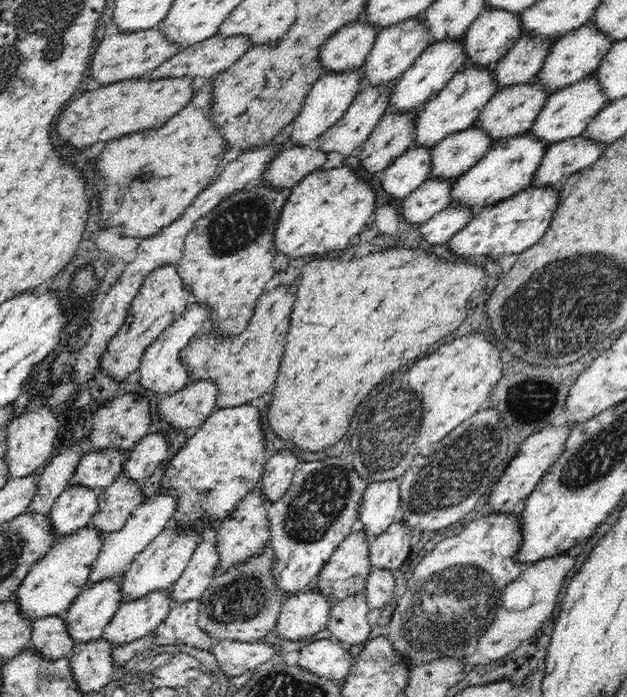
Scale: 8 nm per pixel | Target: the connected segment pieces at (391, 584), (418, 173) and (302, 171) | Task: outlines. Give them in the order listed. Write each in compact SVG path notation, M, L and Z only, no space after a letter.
M376 567L368 575L365 584L365 597L370 609L384 609L386 604L396 598L394 596L396 579L394 578L393 570L386 567Z
M414 144L384 170L384 175L381 177L382 188L393 196L394 201L401 202L430 177L430 172L432 172L432 150L433 147Z
M293 145L283 149L262 174L261 182L271 188L289 189L328 160L328 152L312 145Z

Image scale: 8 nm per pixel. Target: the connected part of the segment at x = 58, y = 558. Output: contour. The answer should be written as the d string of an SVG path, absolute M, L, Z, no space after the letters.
M90 524L76 529L68 536L57 536L54 546L32 566L16 592L14 599L20 603L20 611L32 619L64 615L89 583L92 564L102 550L106 535Z

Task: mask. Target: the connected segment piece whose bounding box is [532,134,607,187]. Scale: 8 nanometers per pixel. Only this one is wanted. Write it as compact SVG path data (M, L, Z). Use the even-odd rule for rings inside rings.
M578 135L549 145L532 185L560 185L566 178L596 162L607 147L586 135Z

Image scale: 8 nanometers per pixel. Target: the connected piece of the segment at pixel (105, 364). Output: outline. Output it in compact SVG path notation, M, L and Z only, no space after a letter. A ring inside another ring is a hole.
M164 264L144 280L138 295L132 300L126 325L112 338L106 354L102 358L101 369L110 373L117 380L126 380L129 374L140 368L144 350L172 325L192 300L193 291L184 283L178 273L179 264Z

